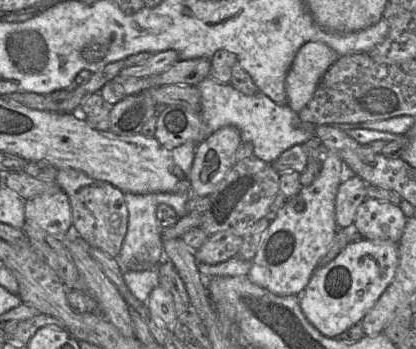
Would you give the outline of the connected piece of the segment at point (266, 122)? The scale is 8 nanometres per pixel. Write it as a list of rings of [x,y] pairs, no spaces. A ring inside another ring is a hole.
[[[211,76],[196,85],[201,94],[200,116],[209,123],[209,133],[224,126],[235,126],[241,133],[242,142],[253,145],[253,155],[269,164],[294,145],[301,145],[314,135],[314,126],[303,122],[299,113],[288,105],[278,105],[268,96],[259,92],[249,96],[235,89],[230,83],[220,83]]]

